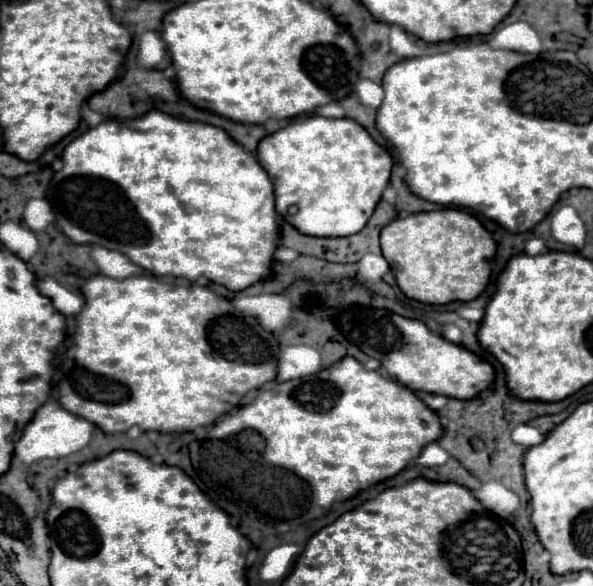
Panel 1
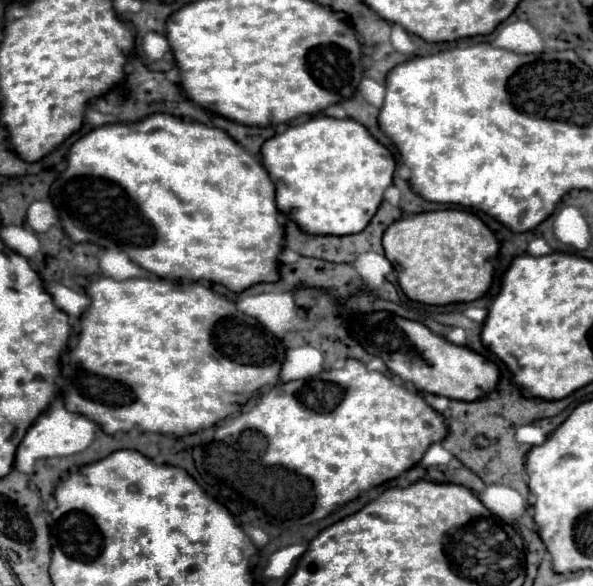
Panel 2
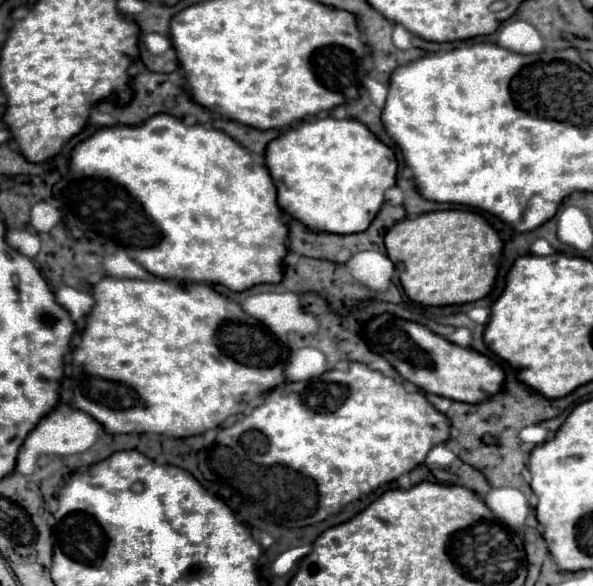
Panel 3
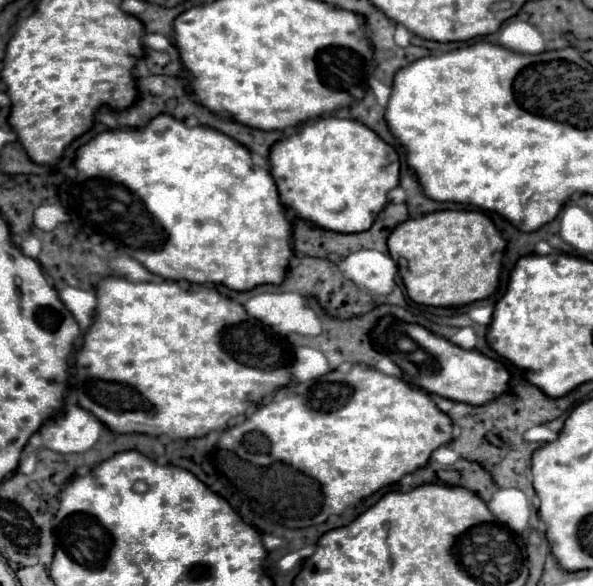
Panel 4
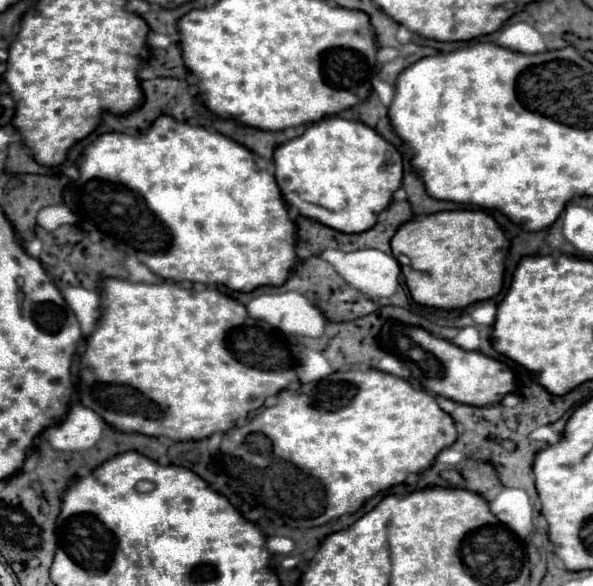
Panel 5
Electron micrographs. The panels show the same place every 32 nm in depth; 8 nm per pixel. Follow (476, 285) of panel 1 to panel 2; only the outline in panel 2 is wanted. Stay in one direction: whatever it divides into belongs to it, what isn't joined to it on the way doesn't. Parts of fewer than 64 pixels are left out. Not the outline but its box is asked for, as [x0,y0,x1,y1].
[382,210,498,304]

